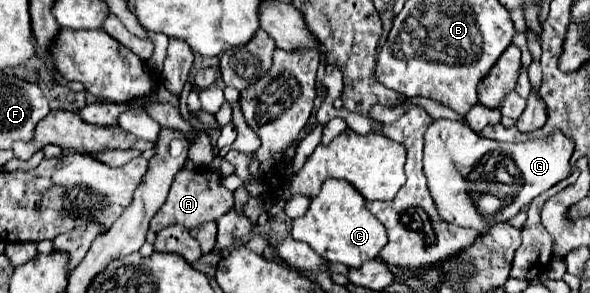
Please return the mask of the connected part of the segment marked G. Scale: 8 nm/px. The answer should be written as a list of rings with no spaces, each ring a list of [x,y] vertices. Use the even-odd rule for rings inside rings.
[[[434,119],[424,135],[424,175],[428,179],[428,191],[434,199],[436,211],[446,223],[486,233],[490,225],[510,221],[534,197],[538,197],[542,191],[550,189],[558,181],[566,179],[570,175],[568,161],[572,151],[574,143],[566,139],[560,131],[556,131],[550,139],[530,139],[524,143],[498,143],[494,139],[478,135],[476,131],[470,131],[470,127],[462,121]],[[502,165],[506,169],[504,175],[500,173]],[[488,169],[492,171],[492,175],[490,181],[486,183],[486,191],[502,201],[502,209],[492,219],[482,219],[476,207],[476,201],[480,197],[478,175]]]

